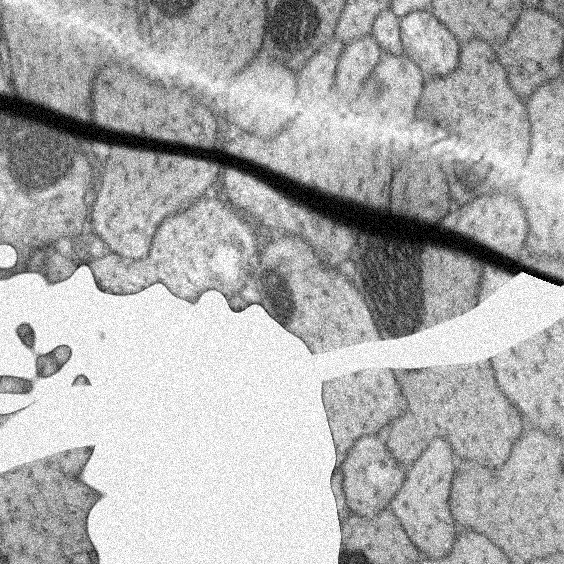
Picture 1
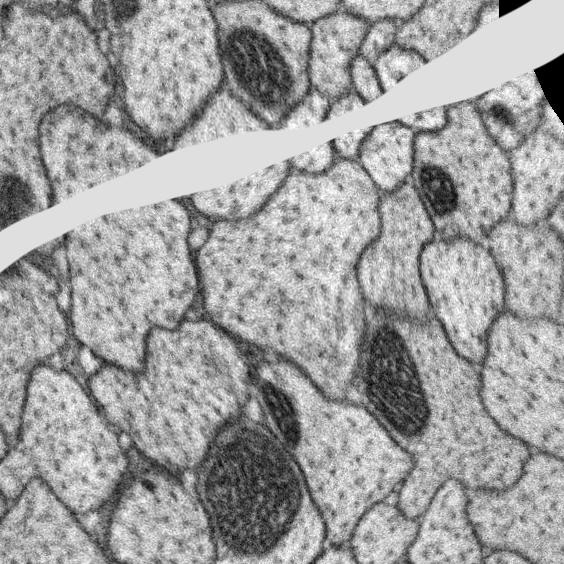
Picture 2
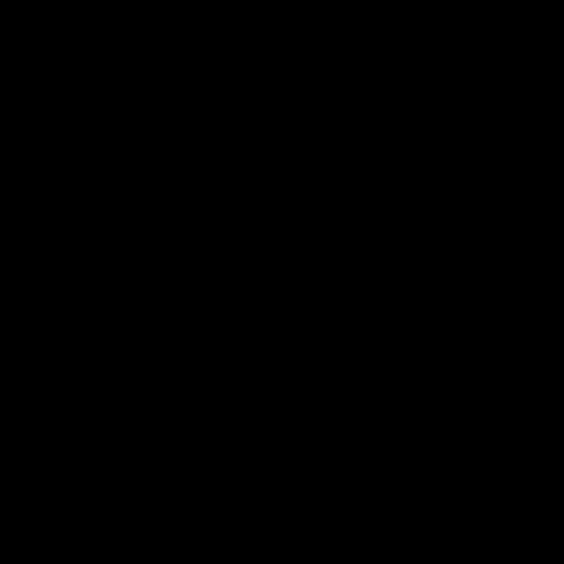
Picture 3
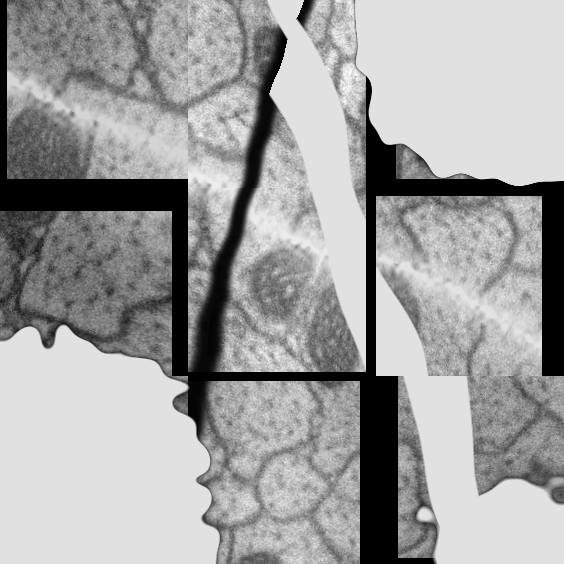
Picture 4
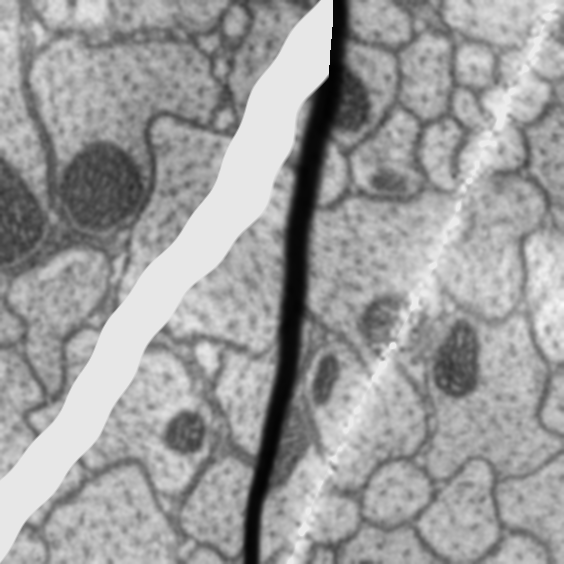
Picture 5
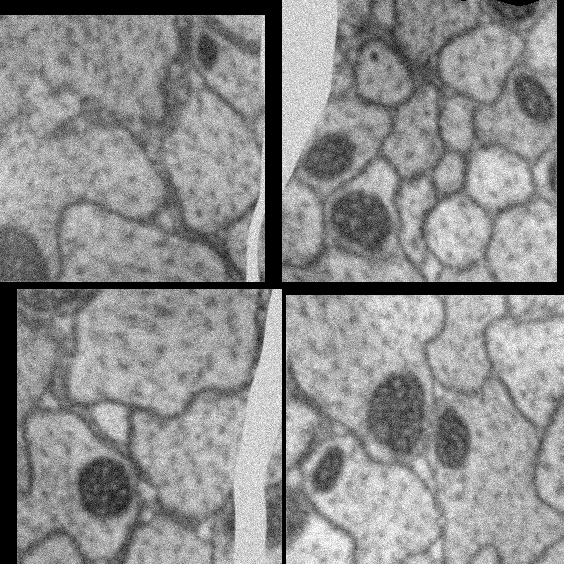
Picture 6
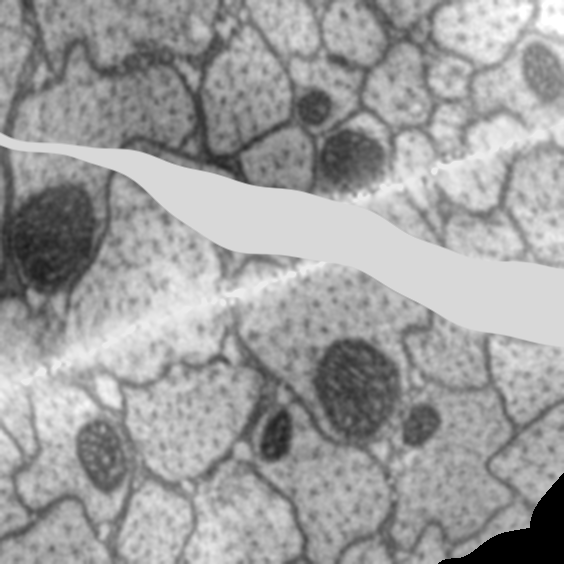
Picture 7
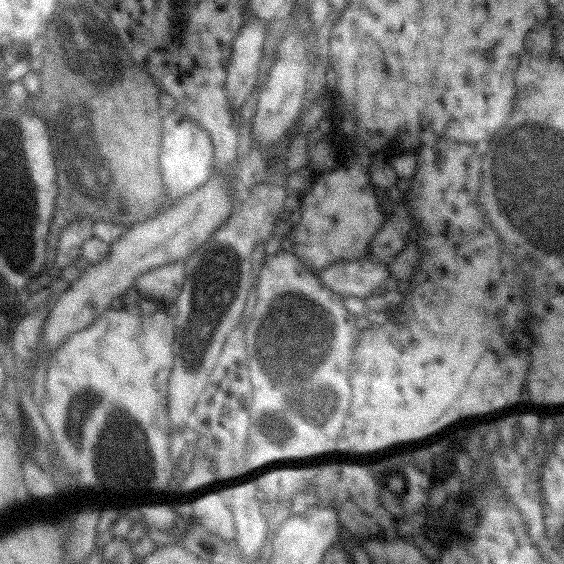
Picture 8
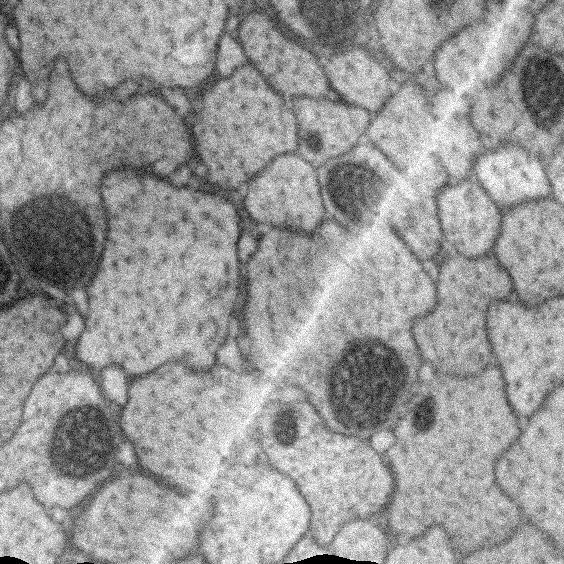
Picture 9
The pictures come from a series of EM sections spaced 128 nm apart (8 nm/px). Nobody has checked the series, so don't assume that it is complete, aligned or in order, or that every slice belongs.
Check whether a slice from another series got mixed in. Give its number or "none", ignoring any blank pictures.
8

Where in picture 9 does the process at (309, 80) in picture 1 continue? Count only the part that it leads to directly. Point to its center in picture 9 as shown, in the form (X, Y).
(355, 188)

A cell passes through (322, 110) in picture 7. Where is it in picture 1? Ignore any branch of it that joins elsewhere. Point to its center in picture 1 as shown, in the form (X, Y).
(312, 4)

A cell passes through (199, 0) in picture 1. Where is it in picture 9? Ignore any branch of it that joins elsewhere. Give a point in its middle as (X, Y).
(246, 125)

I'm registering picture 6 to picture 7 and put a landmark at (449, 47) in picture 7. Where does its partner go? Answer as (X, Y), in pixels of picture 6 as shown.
(460, 101)

